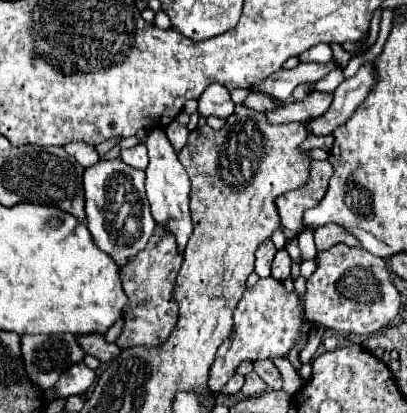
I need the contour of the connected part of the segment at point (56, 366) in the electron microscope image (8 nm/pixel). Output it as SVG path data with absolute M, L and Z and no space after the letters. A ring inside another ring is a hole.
M23 335L21 337L25 369L41 387L51 389L69 365L81 363L85 351L75 335Z

